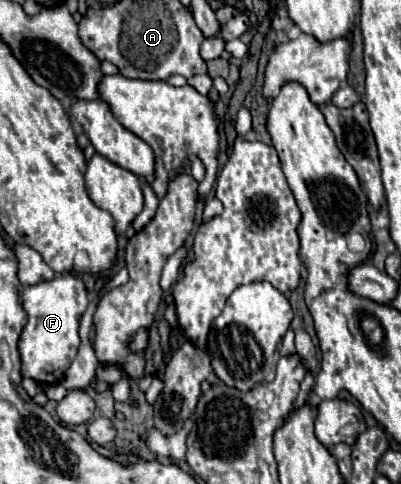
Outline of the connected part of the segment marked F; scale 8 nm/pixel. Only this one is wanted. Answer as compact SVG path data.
M62 274L48 282L26 286L20 298L28 314L28 324L24 326L18 342L22 358L22 376L44 384L58 384L62 382L66 370L78 354L80 318L88 308L86 286L78 276Z

